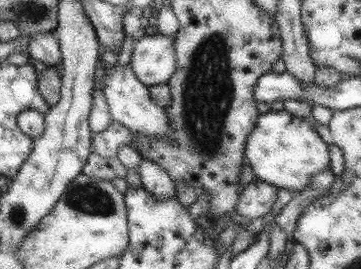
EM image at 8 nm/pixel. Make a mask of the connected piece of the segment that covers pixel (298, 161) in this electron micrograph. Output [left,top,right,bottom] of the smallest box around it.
[245,110,330,192]

